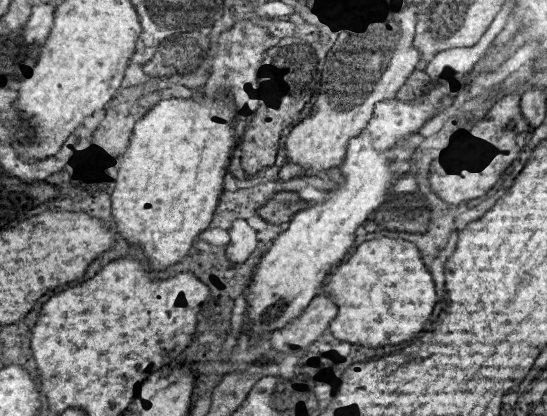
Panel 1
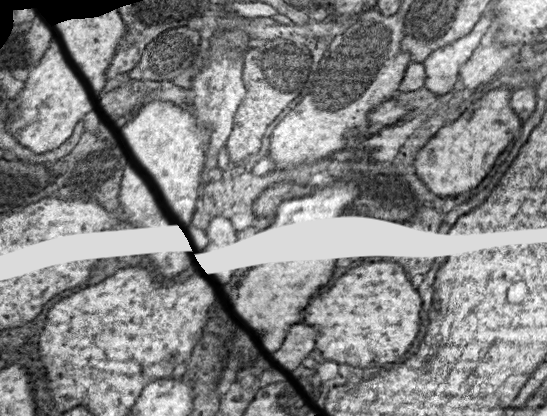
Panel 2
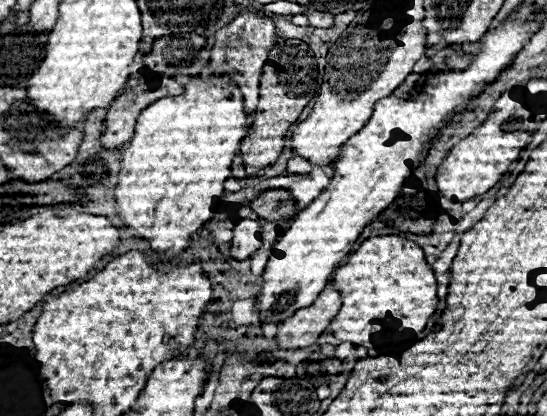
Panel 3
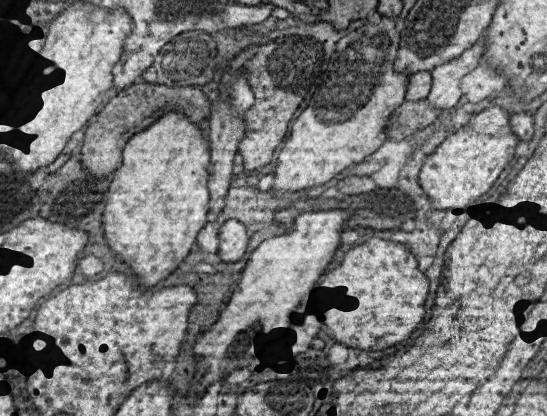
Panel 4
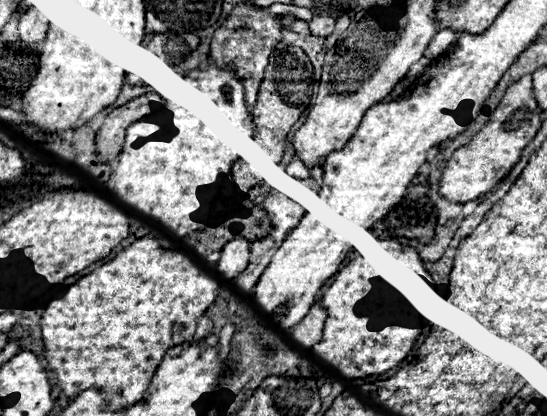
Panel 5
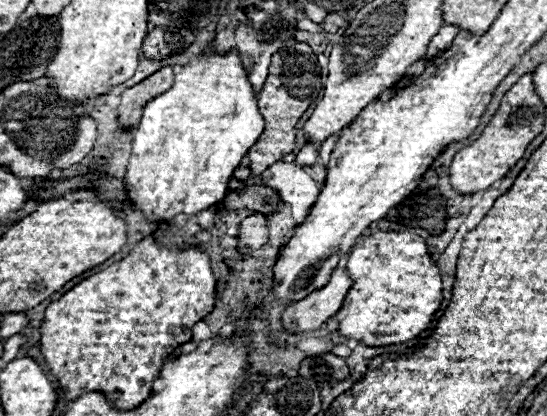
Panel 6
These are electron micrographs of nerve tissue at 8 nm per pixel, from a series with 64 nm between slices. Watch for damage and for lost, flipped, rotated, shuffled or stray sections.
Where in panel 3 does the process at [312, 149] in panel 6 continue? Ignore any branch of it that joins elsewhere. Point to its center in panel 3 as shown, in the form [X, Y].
[297, 165]

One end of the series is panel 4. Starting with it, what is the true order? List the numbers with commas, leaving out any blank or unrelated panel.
4, 2, 1, 3, 5, 6

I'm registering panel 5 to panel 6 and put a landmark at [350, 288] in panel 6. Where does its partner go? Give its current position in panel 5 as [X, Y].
[331, 315]

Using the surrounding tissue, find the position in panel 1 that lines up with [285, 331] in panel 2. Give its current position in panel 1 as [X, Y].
[297, 310]

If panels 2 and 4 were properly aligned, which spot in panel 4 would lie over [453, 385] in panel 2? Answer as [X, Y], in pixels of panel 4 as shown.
[466, 358]

